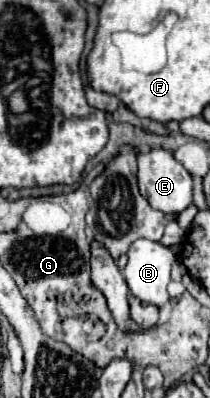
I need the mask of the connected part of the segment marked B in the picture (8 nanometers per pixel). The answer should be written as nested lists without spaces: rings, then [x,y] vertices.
[[[137,239],[131,245],[127,257],[129,261],[123,275],[131,295],[137,297],[143,305],[163,307],[169,301],[167,285],[175,255],[161,243]]]

